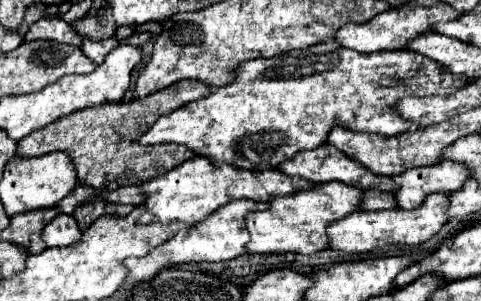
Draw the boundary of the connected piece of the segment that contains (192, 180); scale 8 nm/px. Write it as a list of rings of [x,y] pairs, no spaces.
[[[195,156],[167,174],[157,176],[155,180],[143,182],[141,188],[147,194],[147,202],[145,202],[147,210],[139,218],[139,224],[153,224],[153,222],[169,224],[177,220],[197,224],[197,222],[203,222],[207,216],[211,216],[211,212],[215,212],[217,208],[221,208],[223,204],[231,200],[249,198],[257,202],[269,202],[277,196],[289,196],[301,190],[309,190],[313,188],[313,184],[307,180],[299,180],[297,176],[291,178],[279,172],[277,168],[263,170],[263,172],[251,172],[251,170],[243,170],[243,168],[235,168],[227,164],[213,166],[211,160],[207,160],[205,156]]]

